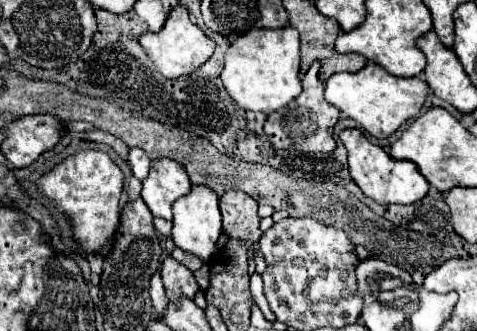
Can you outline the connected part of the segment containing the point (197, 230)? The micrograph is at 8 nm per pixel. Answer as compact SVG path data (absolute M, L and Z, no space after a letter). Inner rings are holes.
M193 184L187 196L181 196L173 202L173 240L175 246L209 260L217 250L217 238L221 236L221 214L219 214L219 196L205 184Z

